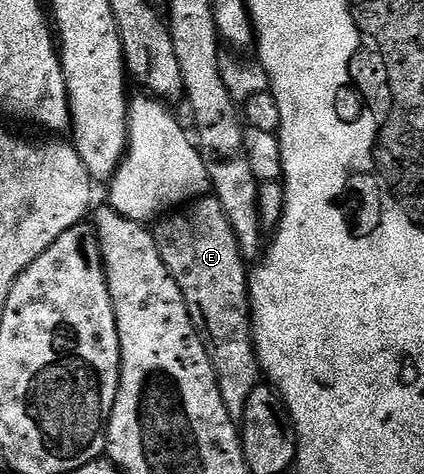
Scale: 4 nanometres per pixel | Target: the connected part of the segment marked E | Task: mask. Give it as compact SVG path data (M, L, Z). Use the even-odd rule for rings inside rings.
M215 196L196 199L184 208L162 217L155 226L157 247L167 264L170 274L176 278L183 292L183 300L187 304L187 312L191 316L197 334L203 340L207 352L211 356L211 364L217 373L219 392L223 396L223 404L227 404L227 412L235 420L241 419L245 411L247 399L251 392L262 381L261 365L257 363L257 350L253 346L253 320L249 304L249 274L247 259L241 254L235 232Z

